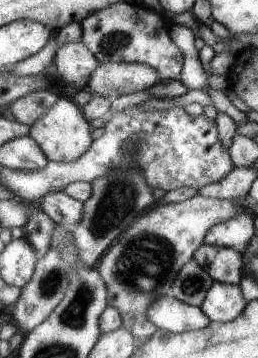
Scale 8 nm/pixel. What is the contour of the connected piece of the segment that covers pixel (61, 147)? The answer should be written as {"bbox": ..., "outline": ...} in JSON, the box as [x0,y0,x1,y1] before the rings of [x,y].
{"bbox":[33,97,95,162],"outline":[[[65,97],[55,104],[33,127],[33,136],[48,154],[53,162],[74,162],[81,159],[95,143],[93,139],[93,125],[85,115],[84,109],[75,104],[72,97]]]}

